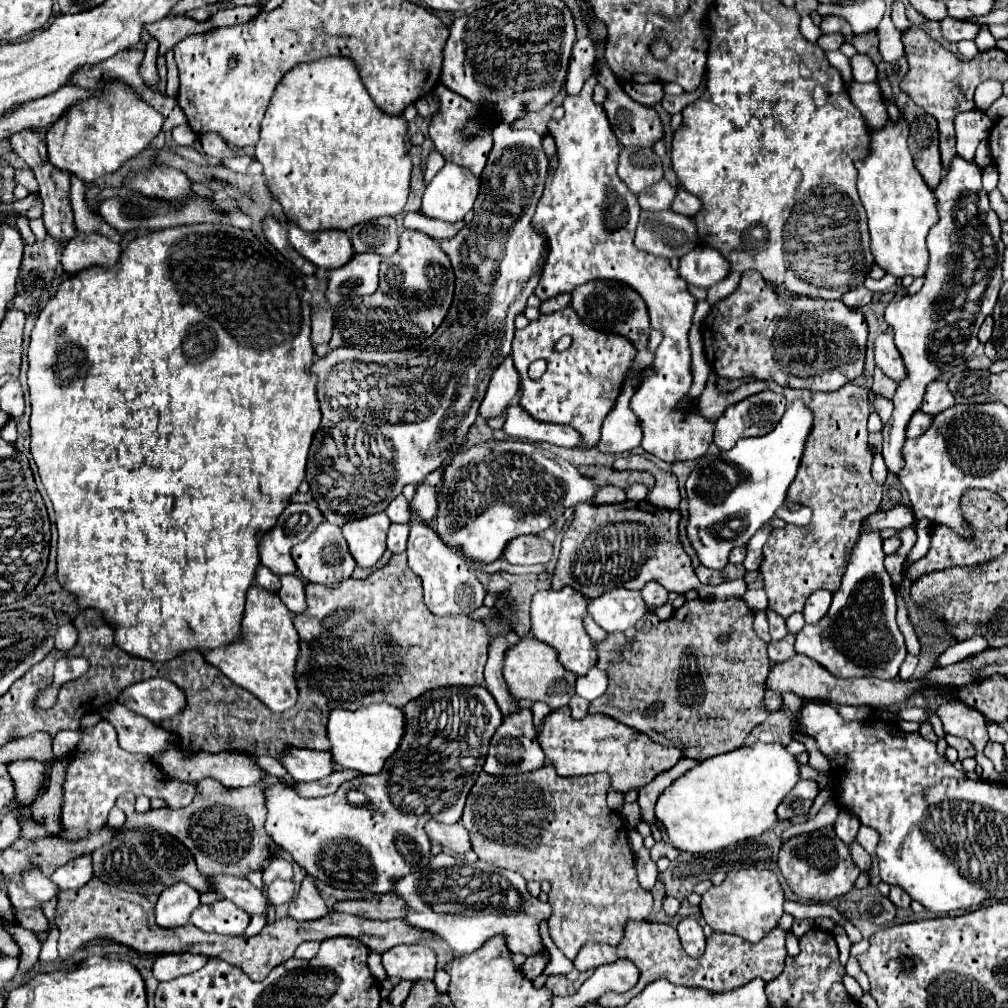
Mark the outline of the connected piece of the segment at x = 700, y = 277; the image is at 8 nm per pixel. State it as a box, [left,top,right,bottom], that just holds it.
[680,245,730,287]

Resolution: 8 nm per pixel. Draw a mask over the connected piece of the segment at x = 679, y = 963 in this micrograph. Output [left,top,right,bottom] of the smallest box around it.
[574,921,788,1007]

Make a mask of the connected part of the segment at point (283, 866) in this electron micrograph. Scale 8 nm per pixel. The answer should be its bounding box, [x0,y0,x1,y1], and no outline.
[264,857,292,887]

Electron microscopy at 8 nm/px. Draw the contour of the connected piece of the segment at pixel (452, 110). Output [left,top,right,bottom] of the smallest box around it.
[430,85,492,179]

